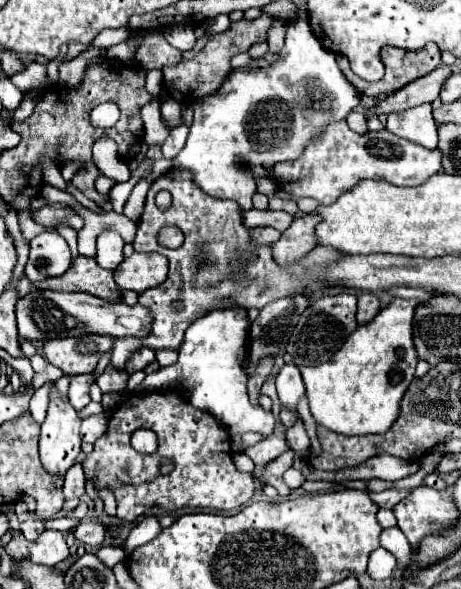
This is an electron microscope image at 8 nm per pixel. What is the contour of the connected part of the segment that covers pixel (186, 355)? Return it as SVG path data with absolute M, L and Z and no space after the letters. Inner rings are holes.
M237 307L215 309L209 315L203 315L185 331L185 341L179 347L179 361L171 367L159 369L157 373L149 373L133 391L183 393L193 407L209 411L221 425L225 425L229 435L259 431L263 437L267 437L275 427L275 419L271 413L263 411L263 407L251 405L247 397L247 373L243 369L247 329L247 311Z

